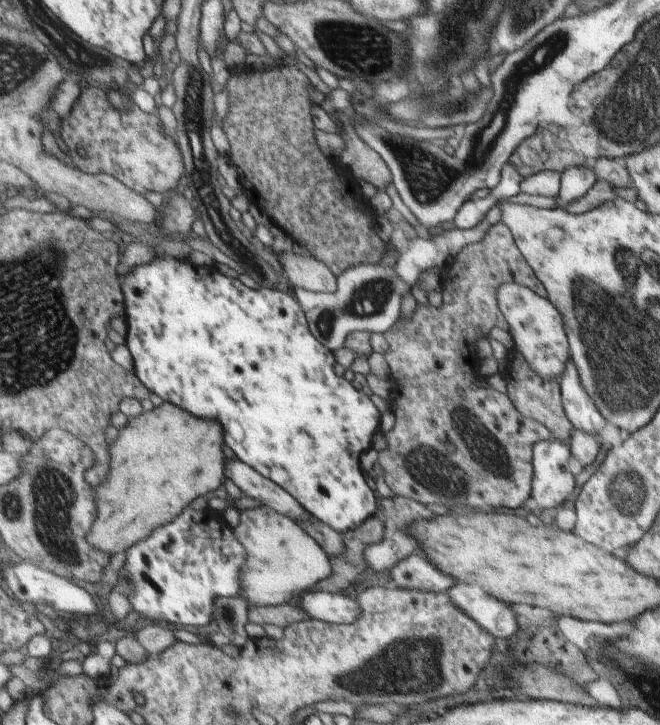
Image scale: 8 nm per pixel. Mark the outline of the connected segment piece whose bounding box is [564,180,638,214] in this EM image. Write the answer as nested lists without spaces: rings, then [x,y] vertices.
[[[596,181],[588,190],[587,194],[564,207],[571,213],[585,213],[586,211],[598,208],[601,204],[622,199],[628,202],[635,201],[638,194],[634,184],[620,188],[608,181]]]

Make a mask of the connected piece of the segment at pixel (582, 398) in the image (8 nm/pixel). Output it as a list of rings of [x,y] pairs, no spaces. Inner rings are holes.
[[[571,356],[559,382],[562,385],[563,407],[574,428],[600,436],[599,432],[607,419],[603,417],[595,400],[582,387],[576,363]]]

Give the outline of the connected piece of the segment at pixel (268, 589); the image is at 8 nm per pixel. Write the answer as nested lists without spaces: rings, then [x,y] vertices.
[[[270,506],[242,510],[235,534],[247,547],[248,565],[244,566],[242,597],[251,609],[258,606],[284,606],[302,592],[320,586],[324,578],[331,577],[330,556],[316,538],[313,538],[296,519],[281,514]]]

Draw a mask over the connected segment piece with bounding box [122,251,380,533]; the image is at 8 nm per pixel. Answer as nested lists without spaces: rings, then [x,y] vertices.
[[[160,252],[160,256],[146,266],[136,268],[132,274],[123,276],[123,290],[127,299],[127,322],[130,332],[127,339],[127,346],[131,349],[135,359],[136,372],[143,384],[154,393],[157,393],[164,401],[183,407],[191,411],[199,418],[216,418],[224,424],[227,432],[227,445],[234,451],[237,457],[246,462],[267,478],[280,484],[296,499],[304,504],[323,524],[330,526],[338,533],[359,529],[370,520],[374,514],[378,502],[374,492],[364,482],[362,470],[360,470],[360,454],[366,452],[372,446],[372,436],[378,428],[380,414],[372,400],[356,388],[352,388],[350,382],[346,382],[344,377],[338,378],[334,374],[334,356],[332,352],[320,344],[320,340],[312,334],[308,316],[304,308],[300,306],[297,298],[292,294],[290,288],[263,288],[254,290],[244,285],[240,278],[232,278],[220,272],[214,267],[195,266],[188,257],[176,258],[168,252]]]

